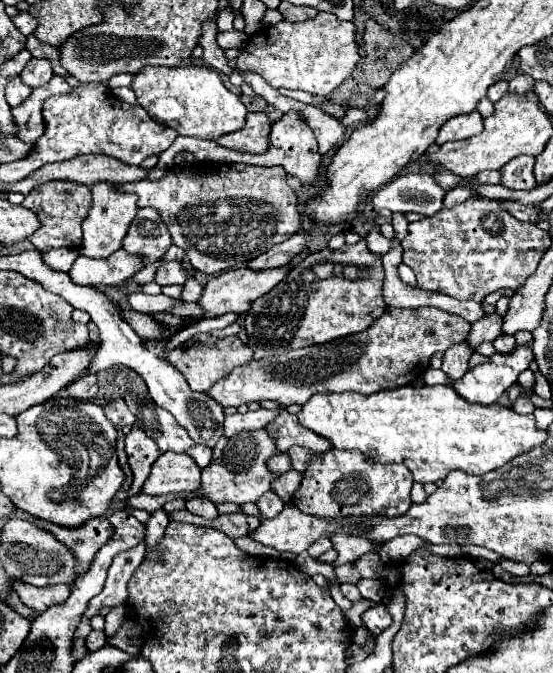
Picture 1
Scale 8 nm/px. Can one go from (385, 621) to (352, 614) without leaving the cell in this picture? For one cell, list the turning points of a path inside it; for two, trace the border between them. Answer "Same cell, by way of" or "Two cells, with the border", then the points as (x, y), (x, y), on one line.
Two cells, with the border (364, 626), (363, 613), (365, 613), (365, 611), (368, 611), (369, 609), (372, 609), (372, 606), (377, 606), (378, 604)

